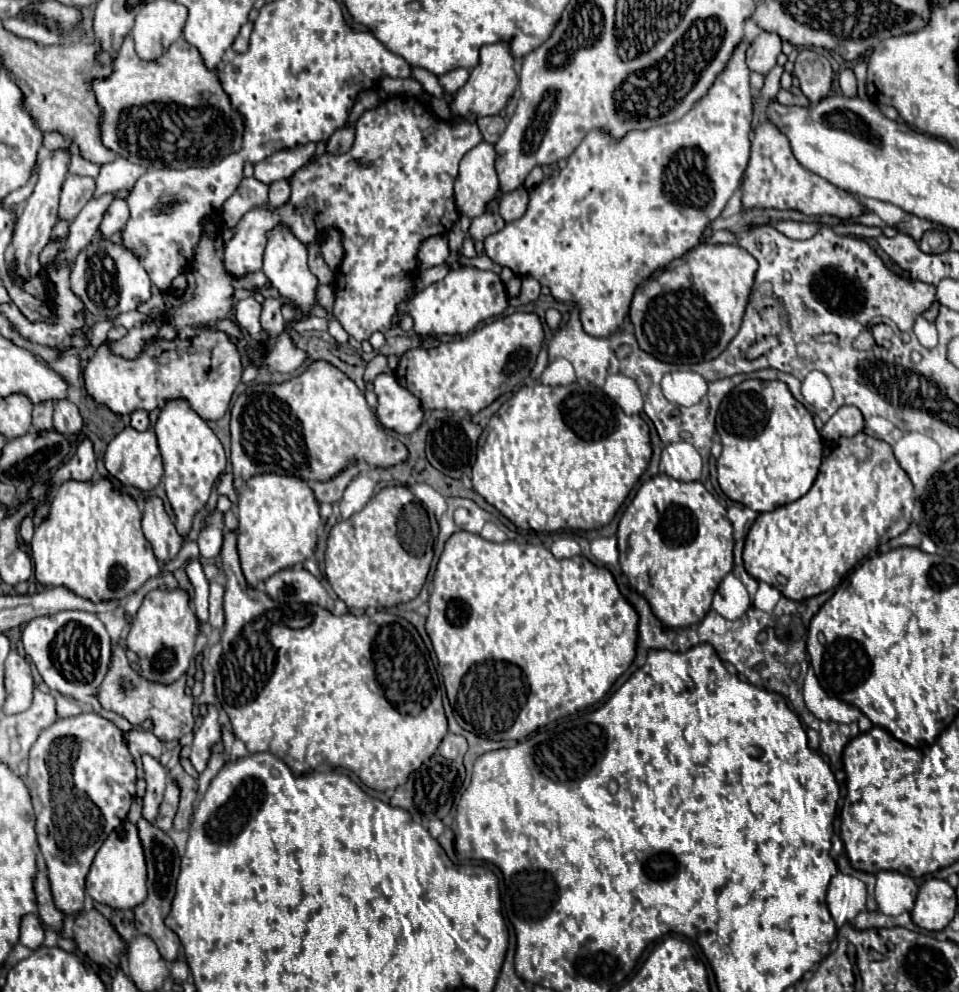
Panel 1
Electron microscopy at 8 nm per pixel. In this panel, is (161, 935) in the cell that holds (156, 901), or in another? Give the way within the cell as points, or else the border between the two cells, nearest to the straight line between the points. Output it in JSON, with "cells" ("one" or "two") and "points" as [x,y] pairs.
{"cells":"one","points":[[155,918]]}

